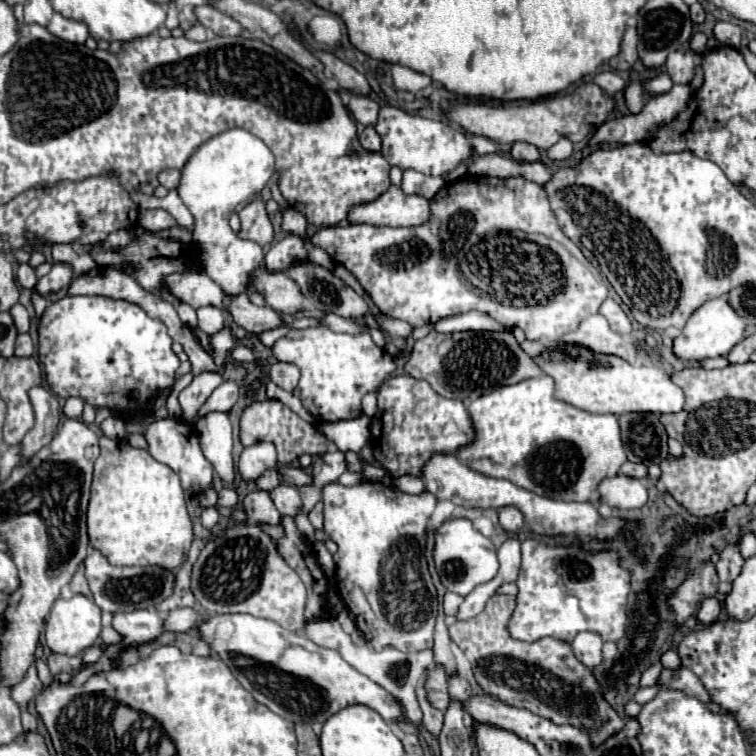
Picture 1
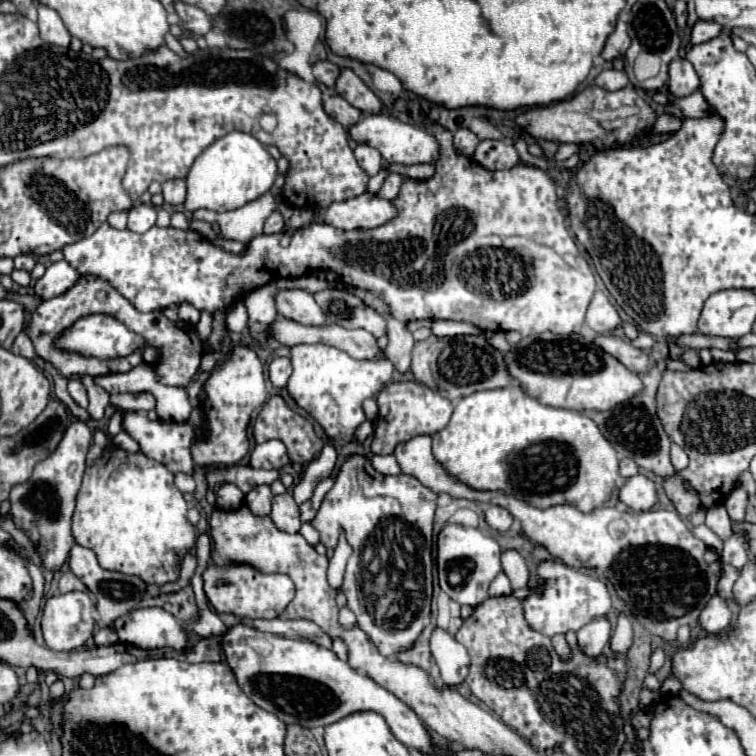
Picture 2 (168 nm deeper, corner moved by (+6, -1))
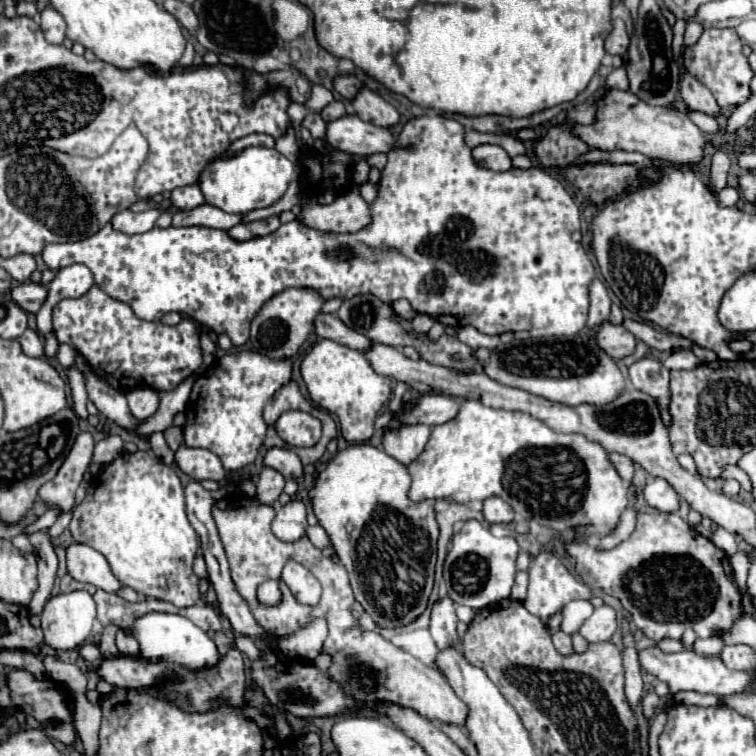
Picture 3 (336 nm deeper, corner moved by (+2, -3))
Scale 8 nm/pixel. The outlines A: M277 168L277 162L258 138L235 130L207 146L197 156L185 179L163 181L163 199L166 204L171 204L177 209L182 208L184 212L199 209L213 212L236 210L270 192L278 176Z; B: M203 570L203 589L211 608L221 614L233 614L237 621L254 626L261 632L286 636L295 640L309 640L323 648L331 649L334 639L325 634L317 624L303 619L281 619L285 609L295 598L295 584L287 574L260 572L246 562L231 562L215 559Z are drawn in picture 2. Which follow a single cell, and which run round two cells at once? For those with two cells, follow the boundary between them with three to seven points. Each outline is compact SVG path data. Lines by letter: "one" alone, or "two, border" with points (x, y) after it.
A: two, border (184, 179), (185, 196), (180, 205), (181, 207)
B: two, border (279, 617), (260, 618), (241, 620)

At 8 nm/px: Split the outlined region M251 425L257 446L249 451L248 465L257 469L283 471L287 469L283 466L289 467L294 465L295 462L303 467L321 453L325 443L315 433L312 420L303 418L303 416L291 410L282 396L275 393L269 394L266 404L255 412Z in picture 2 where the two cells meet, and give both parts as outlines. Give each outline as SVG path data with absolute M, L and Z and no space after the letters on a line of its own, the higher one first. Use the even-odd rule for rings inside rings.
M275 393L269 394L269 397L263 407L260 407L251 420L253 427L253 438L257 443L268 442L268 440L279 440L283 442L287 449L287 457L291 465L301 464L305 466L311 460L315 459L323 448L325 441L321 440L315 433L312 420L303 418L303 416L291 410L285 403L282 396Z
M279 440L257 443L257 446L249 453L248 465L253 468L283 471L287 469L283 466L291 466L290 460L287 457L287 449L284 447L283 442Z

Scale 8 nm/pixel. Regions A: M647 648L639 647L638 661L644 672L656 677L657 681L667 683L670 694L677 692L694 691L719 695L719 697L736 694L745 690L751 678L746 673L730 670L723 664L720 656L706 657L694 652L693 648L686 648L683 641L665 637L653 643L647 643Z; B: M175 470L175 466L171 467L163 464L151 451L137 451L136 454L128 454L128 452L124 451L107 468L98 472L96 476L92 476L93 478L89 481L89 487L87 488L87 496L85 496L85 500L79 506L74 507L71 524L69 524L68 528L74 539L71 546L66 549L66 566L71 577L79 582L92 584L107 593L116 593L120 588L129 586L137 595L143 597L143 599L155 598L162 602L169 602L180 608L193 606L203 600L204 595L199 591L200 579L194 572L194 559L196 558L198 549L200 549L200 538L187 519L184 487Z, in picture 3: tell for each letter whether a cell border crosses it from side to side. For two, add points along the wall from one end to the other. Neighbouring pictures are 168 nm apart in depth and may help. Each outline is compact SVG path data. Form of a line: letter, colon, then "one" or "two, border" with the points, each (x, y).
A: two, border (654, 644), (658, 645), (665, 652), (680, 651), (687, 648)
B: two, border (74, 542), (85, 543), (96, 549), (105, 558), (110, 571), (122, 586)

